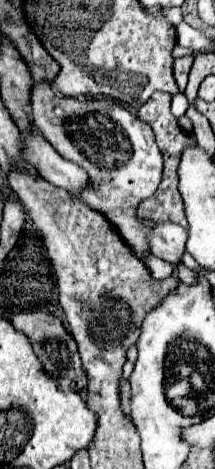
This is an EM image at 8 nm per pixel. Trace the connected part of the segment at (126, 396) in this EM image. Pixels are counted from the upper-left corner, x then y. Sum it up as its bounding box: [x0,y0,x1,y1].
[120,377,130,419]

